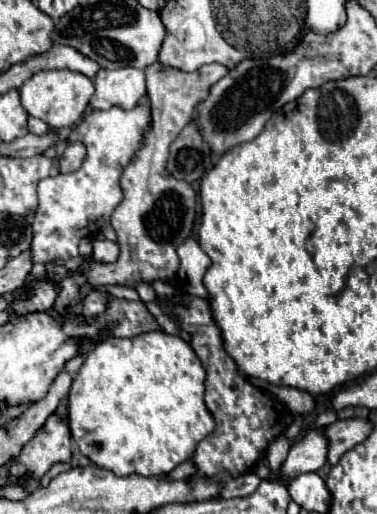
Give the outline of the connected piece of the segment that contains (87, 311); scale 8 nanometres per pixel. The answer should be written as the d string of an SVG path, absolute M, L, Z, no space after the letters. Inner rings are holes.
M91 290L85 300L83 300L83 316L87 318L93 318L97 314L101 314L105 310L105 296L103 292L97 292L97 290Z

